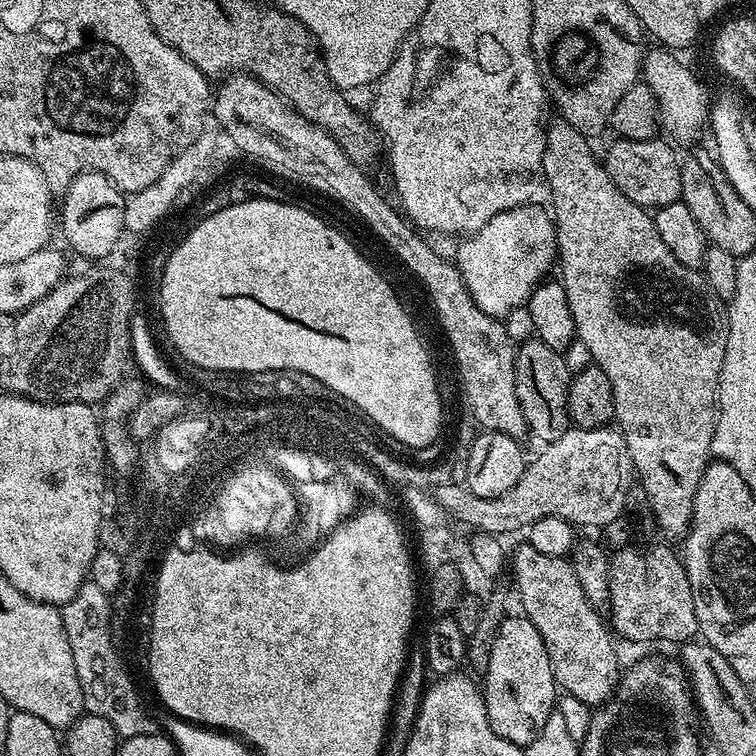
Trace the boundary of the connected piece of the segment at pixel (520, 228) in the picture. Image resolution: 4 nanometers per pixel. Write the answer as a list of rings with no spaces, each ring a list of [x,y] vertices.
[[[529,202],[506,210],[502,214],[496,214],[482,226],[482,230],[465,235],[459,241],[460,245],[456,248],[454,263],[457,270],[462,274],[462,282],[474,298],[474,302],[481,308],[487,316],[497,318],[508,318],[515,308],[523,309],[528,300],[532,297],[532,291],[539,284],[549,279],[551,270],[558,260],[556,251],[556,225],[547,207],[539,208],[539,203]]]

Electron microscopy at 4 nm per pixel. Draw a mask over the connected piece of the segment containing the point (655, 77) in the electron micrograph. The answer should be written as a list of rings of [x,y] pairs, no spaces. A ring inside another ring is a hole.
[[[668,50],[649,51],[644,57],[642,65],[643,83],[654,90],[654,96],[658,98],[660,107],[660,123],[663,131],[677,145],[692,144],[700,136],[700,131],[705,131],[710,120],[710,99],[708,92],[704,89],[704,84],[683,64],[680,60],[675,60],[673,53]]]

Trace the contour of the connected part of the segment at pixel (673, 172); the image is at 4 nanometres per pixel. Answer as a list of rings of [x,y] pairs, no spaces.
[[[613,139],[608,153],[603,153],[602,163],[610,174],[614,186],[630,198],[639,208],[655,210],[662,206],[670,206],[670,202],[680,199],[682,194],[681,161],[676,160],[677,149],[667,139],[655,140],[622,140]]]

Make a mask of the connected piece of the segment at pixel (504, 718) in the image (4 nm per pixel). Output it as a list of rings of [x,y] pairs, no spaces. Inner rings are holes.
[[[523,614],[509,615],[500,624],[494,642],[494,650],[490,650],[490,666],[482,677],[482,691],[486,702],[486,714],[490,718],[490,726],[494,734],[506,738],[506,742],[514,742],[526,746],[538,738],[542,726],[546,726],[546,718],[558,704],[558,685],[550,670],[550,658],[546,654],[546,646],[542,642],[542,634],[534,630],[534,622],[530,622]]]

